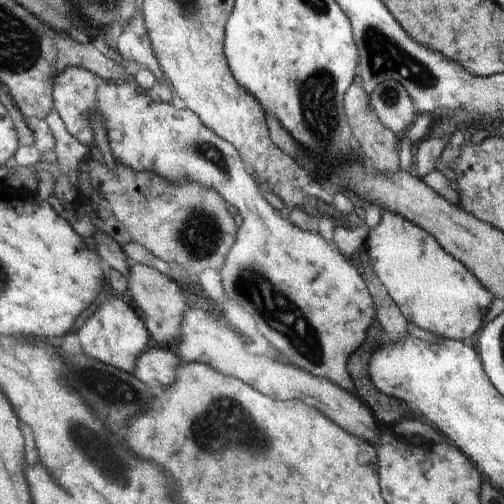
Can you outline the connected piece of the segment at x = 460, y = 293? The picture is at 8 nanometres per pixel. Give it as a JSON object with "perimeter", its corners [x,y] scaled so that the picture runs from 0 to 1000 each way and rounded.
{"perimeter":[[[762,415],[756,421],[754,440],[736,452],[724,480],[736,534],[764,567],[808,639],[817,639],[829,651],[841,651],[849,659],[861,659],[885,671],[905,671],[905,675],[944,671],[944,663],[950,663],[954,653],[952,647],[960,645],[960,631],[972,615],[976,601],[972,595],[978,595],[978,587],[950,556],[940,552],[933,536],[925,536],[921,524],[905,520],[899,508],[881,498],[851,460],[800,429],[788,427],[782,419]]]}

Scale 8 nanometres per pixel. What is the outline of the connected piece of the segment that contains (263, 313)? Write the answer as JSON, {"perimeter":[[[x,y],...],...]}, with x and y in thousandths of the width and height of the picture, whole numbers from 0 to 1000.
{"perimeter":[[[135,133],[109,157],[111,222],[131,258],[179,298],[188,290],[185,232],[194,230],[218,298],[238,327],[310,343],[343,367],[371,359],[395,365],[403,375],[425,375],[452,405],[462,405],[480,429],[482,444],[470,456],[468,476],[435,538],[444,579],[504,631],[512,655],[540,679],[544,690],[567,702],[575,722],[645,750],[706,786],[688,714],[726,675],[726,655],[744,633],[744,607],[702,518],[685,510],[663,478],[649,478],[627,460],[601,458],[562,435],[554,411],[542,411],[520,389],[520,371],[492,339],[468,294],[407,252],[373,212],[353,198],[337,204],[300,200],[280,179],[268,161],[230,167],[208,161],[175,137]]]}

